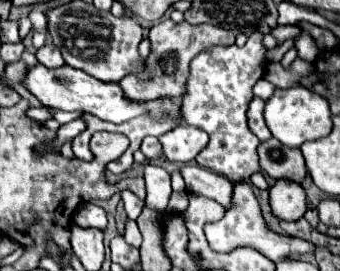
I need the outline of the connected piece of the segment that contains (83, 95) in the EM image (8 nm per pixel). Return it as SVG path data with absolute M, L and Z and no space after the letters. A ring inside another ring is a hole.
M39 63L33 69L29 69L25 87L47 107L55 107L63 111L77 111L77 113L93 113L99 119L111 121L111 123L125 123L141 115L151 115L155 119L165 119L165 117L179 119L181 117L181 103L175 99L161 97L161 99L153 99L145 103L131 101L131 99L125 99L125 93L121 91L117 83L101 83L99 79L85 75L85 71L77 71L75 67L69 67L69 65L63 65L59 69L47 69Z

